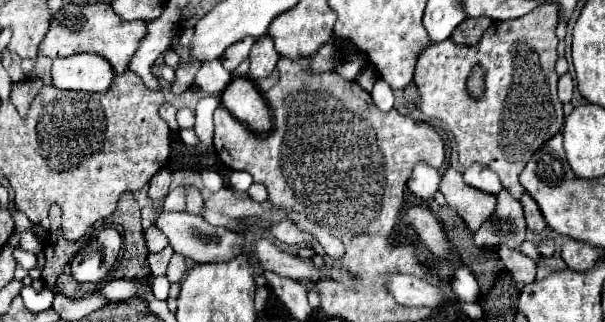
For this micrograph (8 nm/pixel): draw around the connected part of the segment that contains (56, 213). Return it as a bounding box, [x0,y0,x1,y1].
[42,208,76,290]

